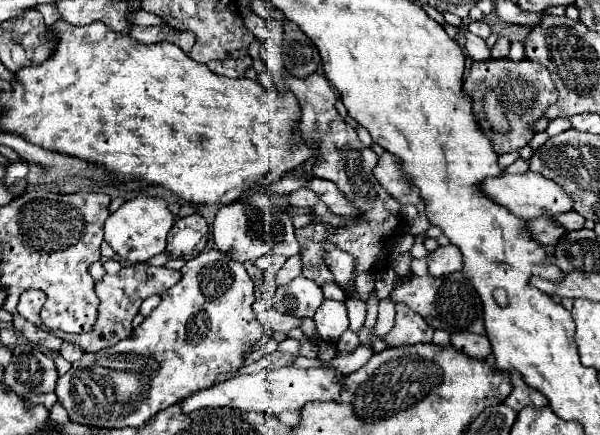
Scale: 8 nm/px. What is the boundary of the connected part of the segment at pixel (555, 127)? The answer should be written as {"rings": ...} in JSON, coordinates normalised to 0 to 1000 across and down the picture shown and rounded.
{"rings":[[[923,274],[923,278],[917,278],[917,287],[913,287],[913,306],[917,306],[917,315],[923,315],[923,310],[930,310],[930,306],[937,306],[937,301],[947,301],[953,287],[950,287],[950,274]]]}

